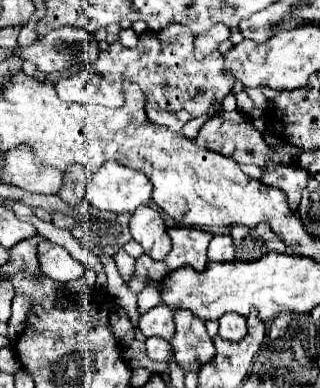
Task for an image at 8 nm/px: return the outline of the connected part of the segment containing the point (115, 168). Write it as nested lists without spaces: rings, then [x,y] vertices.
[[[106,161],[100,169],[86,173],[86,197],[102,211],[116,211],[116,213],[134,213],[138,205],[144,205],[152,197],[152,185],[148,177],[140,171],[128,169],[116,161]]]

